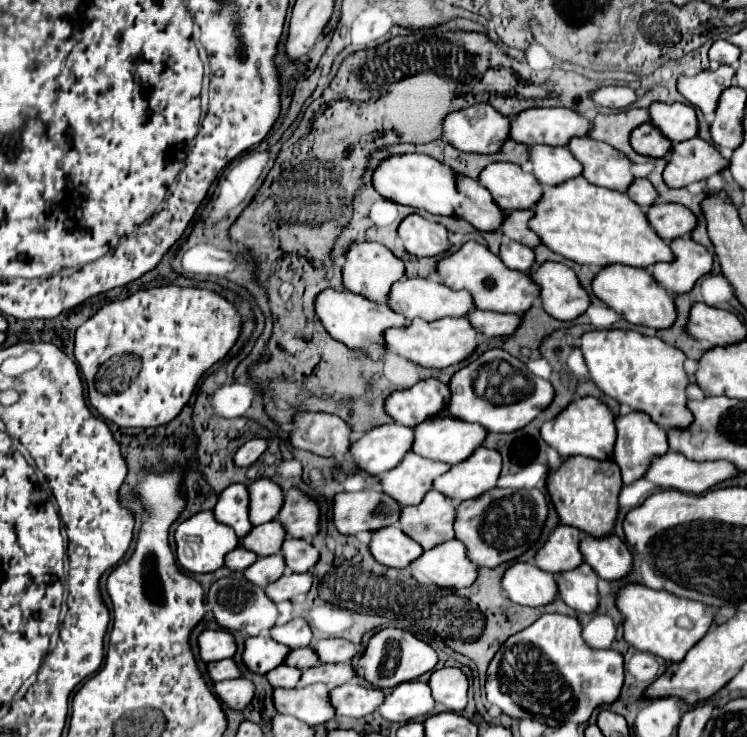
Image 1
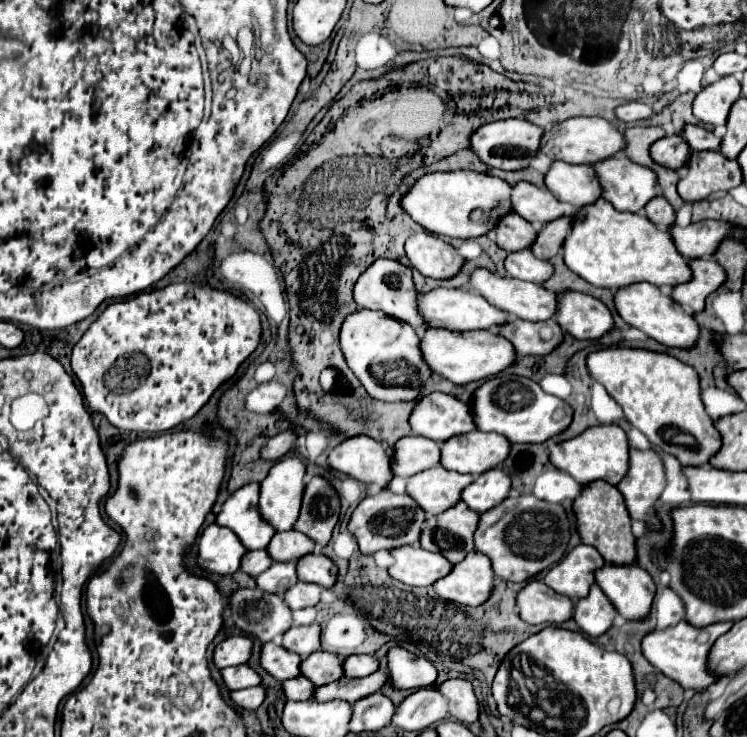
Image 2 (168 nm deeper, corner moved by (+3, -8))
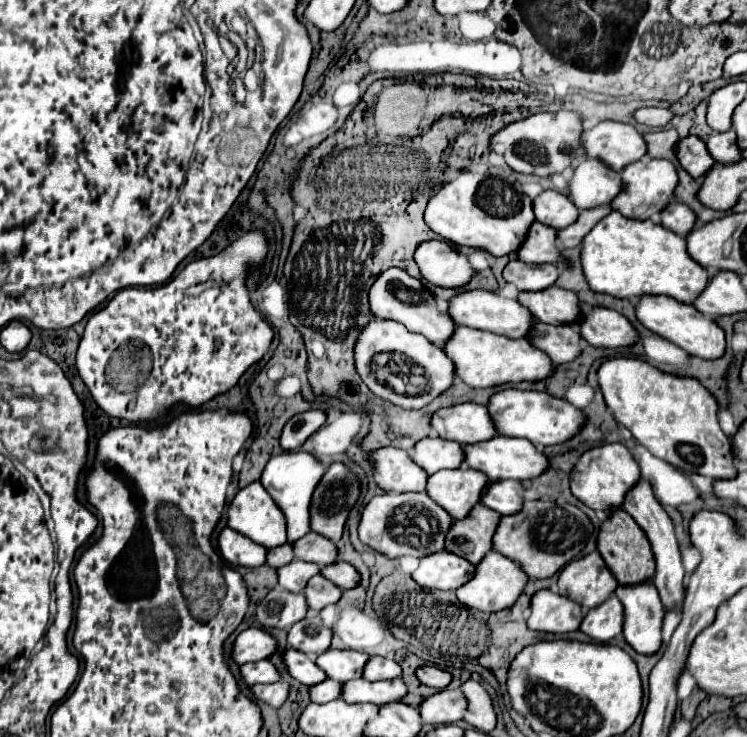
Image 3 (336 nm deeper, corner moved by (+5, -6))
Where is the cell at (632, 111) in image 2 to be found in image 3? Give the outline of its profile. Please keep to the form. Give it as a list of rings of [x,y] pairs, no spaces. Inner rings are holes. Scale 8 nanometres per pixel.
[[[639,108],[635,112],[635,120],[647,126],[655,126],[655,128],[663,128],[671,122],[675,114],[669,108]]]

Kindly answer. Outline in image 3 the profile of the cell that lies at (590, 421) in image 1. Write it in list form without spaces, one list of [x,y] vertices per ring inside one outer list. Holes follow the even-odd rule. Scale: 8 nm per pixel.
[[[603,444],[591,448],[579,458],[575,470],[571,472],[571,492],[585,506],[603,512],[605,516],[611,516],[613,508],[623,506],[623,498],[639,482],[639,478],[641,478],[641,468],[623,444]]]

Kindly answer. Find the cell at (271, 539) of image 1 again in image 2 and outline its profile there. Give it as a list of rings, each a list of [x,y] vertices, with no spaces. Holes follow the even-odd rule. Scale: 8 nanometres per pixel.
[[[297,530],[289,532],[275,532],[273,540],[269,542],[269,558],[273,562],[287,562],[287,560],[297,560],[303,554],[313,552],[313,540],[309,540],[305,534]]]

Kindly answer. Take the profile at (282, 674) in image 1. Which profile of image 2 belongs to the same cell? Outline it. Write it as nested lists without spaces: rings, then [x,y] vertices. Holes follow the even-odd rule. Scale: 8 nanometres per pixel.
[[[297,676],[295,680],[283,680],[281,688],[287,700],[309,700],[313,694],[313,684],[305,676]]]

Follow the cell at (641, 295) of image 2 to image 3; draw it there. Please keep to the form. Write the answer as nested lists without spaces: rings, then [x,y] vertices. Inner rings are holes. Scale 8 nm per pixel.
[[[643,296],[637,304],[637,318],[651,332],[681,346],[691,356],[699,356],[705,360],[717,360],[725,354],[725,330],[713,318],[707,318],[691,304],[677,302],[675,298],[669,298],[669,296]]]

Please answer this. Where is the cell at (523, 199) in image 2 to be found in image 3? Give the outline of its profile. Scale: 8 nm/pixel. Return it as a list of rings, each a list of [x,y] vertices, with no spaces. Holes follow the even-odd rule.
[[[553,190],[537,196],[533,200],[533,208],[537,220],[555,230],[563,230],[563,226],[569,226],[575,218],[579,218],[579,208],[569,200],[569,196]]]

